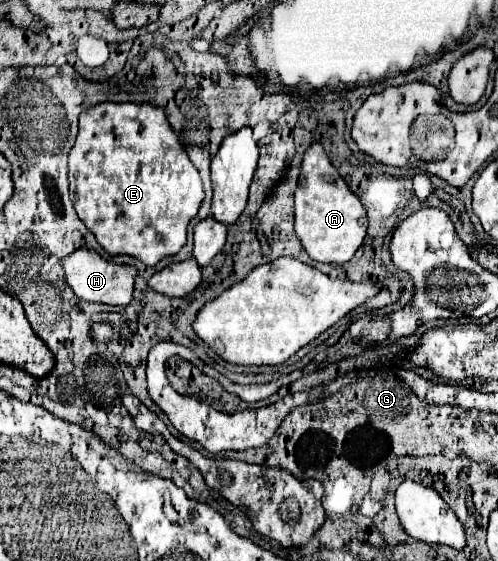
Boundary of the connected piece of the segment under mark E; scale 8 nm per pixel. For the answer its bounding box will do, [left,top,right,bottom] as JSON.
[69,102,203,266]

